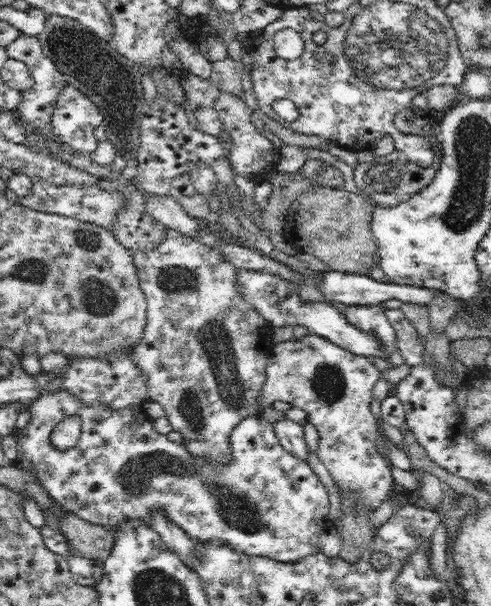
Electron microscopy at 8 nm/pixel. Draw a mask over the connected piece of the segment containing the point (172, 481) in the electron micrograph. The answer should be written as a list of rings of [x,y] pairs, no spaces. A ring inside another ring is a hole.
[[[47,390],[45,394],[41,394],[37,400],[33,400],[27,408],[31,413],[31,419],[27,429],[23,436],[19,437],[20,440],[20,458],[27,460],[33,464],[33,468],[36,472],[36,478],[47,489],[47,492],[52,496],[52,499],[57,501],[59,505],[63,506],[63,509],[67,513],[75,514],[82,520],[91,522],[93,524],[99,524],[105,528],[105,531],[114,530],[119,528],[121,523],[133,522],[133,520],[143,520],[145,523],[151,524],[151,514],[155,510],[161,510],[177,527],[181,528],[195,543],[207,544],[209,540],[217,540],[222,543],[222,547],[227,545],[231,550],[237,550],[243,555],[253,555],[261,557],[269,557],[272,560],[278,562],[295,564],[299,563],[299,560],[305,560],[304,558],[309,555],[317,554],[319,549],[319,536],[321,532],[330,526],[328,515],[330,512],[330,502],[327,494],[327,489],[315,472],[309,467],[309,464],[305,460],[297,458],[294,454],[287,452],[286,448],[279,442],[277,435],[275,434],[273,423],[267,421],[264,417],[249,416],[245,420],[241,420],[237,426],[235,426],[231,436],[229,436],[229,445],[231,445],[231,462],[223,464],[222,462],[214,462],[214,460],[208,460],[208,458],[201,458],[200,456],[193,456],[187,447],[181,442],[176,443],[167,439],[167,435],[159,433],[153,426],[153,419],[147,415],[147,413],[140,408],[133,408],[127,406],[122,410],[115,410],[102,404],[91,404],[91,406],[85,406],[76,396],[69,394],[66,390]],[[79,415],[81,417],[81,436],[79,442],[75,444],[73,448],[67,450],[59,450],[59,448],[53,446],[51,443],[51,431],[55,428],[56,424],[59,424],[66,416]]]

